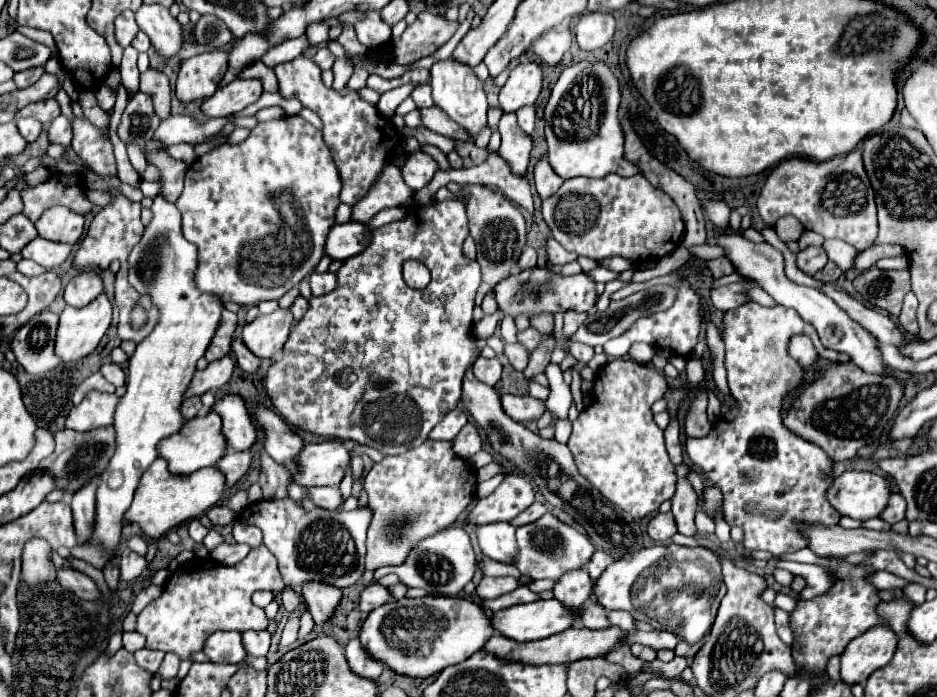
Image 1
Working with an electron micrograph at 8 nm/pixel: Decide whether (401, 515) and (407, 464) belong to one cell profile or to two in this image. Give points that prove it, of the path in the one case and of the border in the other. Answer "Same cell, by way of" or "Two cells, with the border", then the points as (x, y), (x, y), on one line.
Same cell, by way of (402, 489)

